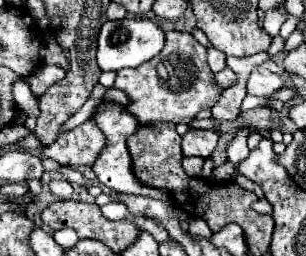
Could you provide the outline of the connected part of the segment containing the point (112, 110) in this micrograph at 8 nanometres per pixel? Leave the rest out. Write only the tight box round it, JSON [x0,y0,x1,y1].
[92,101,170,201]

